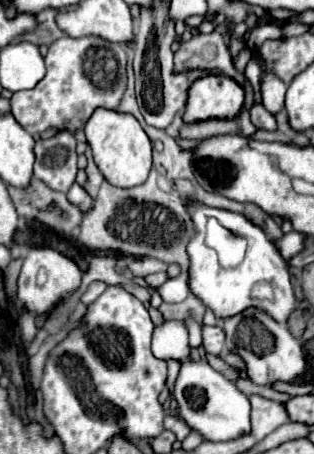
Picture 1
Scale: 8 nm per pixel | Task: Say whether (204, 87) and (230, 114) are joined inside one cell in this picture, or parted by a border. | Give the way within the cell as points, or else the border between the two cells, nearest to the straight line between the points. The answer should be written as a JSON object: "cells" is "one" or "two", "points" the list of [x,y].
{"cells":"one","points":[[230,112]]}

